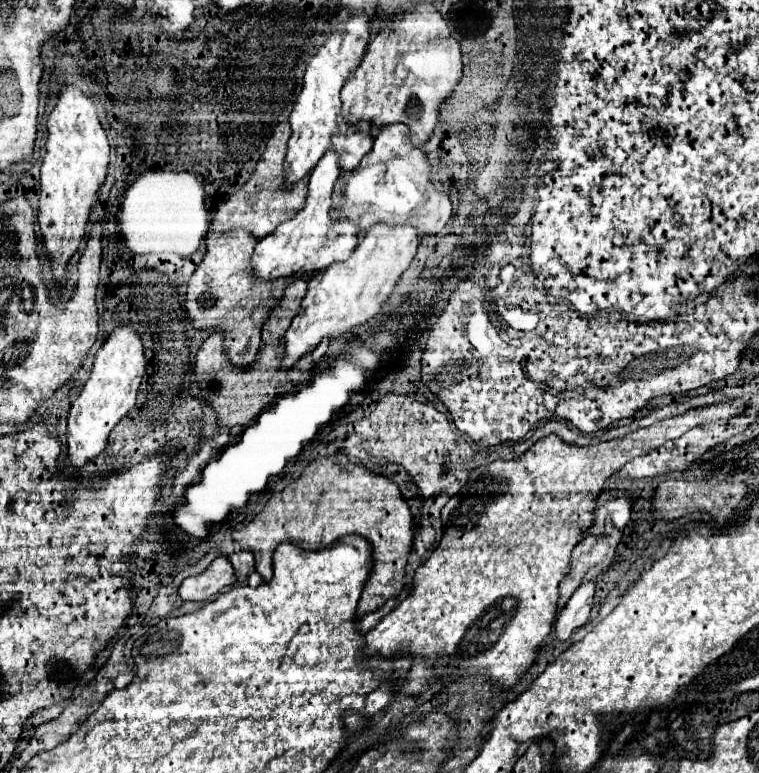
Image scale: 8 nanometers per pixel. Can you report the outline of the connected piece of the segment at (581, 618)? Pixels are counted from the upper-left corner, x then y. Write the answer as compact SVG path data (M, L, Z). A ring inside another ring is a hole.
M594 583L582 585L568 601L568 605L560 611L556 619L556 627L552 637L556 641L568 641L572 631L586 625L590 609L592 609L592 597L594 597Z

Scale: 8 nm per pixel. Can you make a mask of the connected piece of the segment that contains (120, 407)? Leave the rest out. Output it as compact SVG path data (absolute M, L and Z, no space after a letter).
M128 325L116 327L114 333L102 345L102 349L96 353L92 375L84 385L80 397L70 407L66 433L68 455L64 461L68 467L82 467L106 449L110 431L134 407L136 393L144 373L146 373L146 359L140 337Z

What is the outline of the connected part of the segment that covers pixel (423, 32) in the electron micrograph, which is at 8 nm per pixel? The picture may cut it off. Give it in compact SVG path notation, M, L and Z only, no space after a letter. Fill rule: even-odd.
M418 3L414 9L400 13L400 17L388 21L392 31L382 31L376 35L376 39L366 47L366 53L354 71L354 77L348 79L348 83L342 89L342 117L346 123L354 125L358 129L360 121L370 123L370 127L382 127L390 123L404 123L410 129L412 145L422 147L436 123L438 123L438 109L444 103L444 99L452 93L456 83L462 77L462 53L460 43L450 35L450 29L446 27L446 21L436 11L432 3Z

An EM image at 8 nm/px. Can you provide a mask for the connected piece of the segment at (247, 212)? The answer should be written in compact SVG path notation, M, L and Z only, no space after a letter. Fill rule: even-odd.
M280 123L274 129L274 135L270 137L266 151L262 155L262 159L256 165L256 171L252 173L252 177L248 179L246 185L242 185L242 189L238 193L234 193L228 203L222 203L220 209L216 211L216 217L212 221L212 231L214 233L228 233L228 231L236 231L236 229L244 229L248 233L252 233L256 239L260 237L268 237L268 233L274 233L274 229L292 219L304 205L306 199L306 179L302 179L292 191L286 191L284 185L284 171L282 171L282 163L286 157L286 147L288 147L288 139L290 139L290 125L288 123Z

